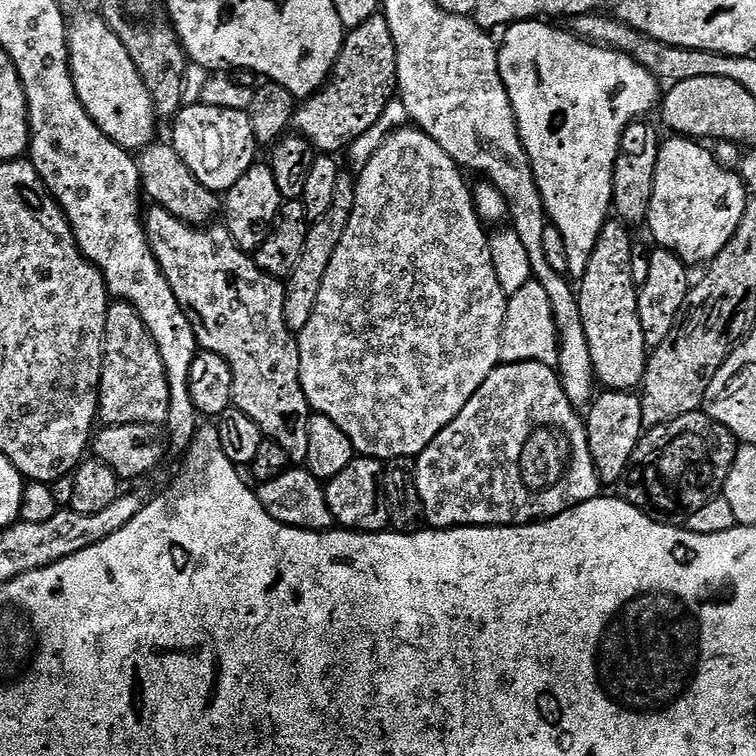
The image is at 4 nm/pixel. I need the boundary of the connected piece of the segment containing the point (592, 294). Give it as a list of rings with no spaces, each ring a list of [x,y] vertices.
[[[608,222],[604,229],[602,229],[600,237],[602,237],[602,244],[598,245],[598,252],[592,252],[596,255],[594,262],[589,262],[586,268],[586,274],[584,279],[579,281],[578,284],[578,297],[581,308],[582,322],[585,324],[586,338],[589,340],[589,352],[593,358],[593,370],[595,372],[595,379],[599,381],[603,387],[608,390],[636,390],[644,383],[644,371],[648,368],[648,357],[650,355],[650,349],[646,341],[644,341],[644,335],[642,334],[642,326],[640,325],[640,319],[638,318],[638,302],[636,297],[638,295],[638,280],[632,277],[632,236],[628,232],[629,229],[620,222]]]

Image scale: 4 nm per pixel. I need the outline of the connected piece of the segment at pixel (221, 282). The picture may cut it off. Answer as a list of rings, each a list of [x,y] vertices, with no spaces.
[[[159,206],[149,207],[149,212],[146,212],[146,231],[148,233],[148,245],[152,247],[152,252],[156,256],[157,262],[160,263],[160,269],[163,270],[165,278],[170,282],[170,286],[176,295],[176,304],[179,305],[186,313],[188,320],[192,324],[191,335],[194,337],[195,343],[199,345],[203,351],[213,352],[218,354],[224,360],[228,361],[228,365],[232,367],[232,390],[234,393],[234,408],[235,411],[246,414],[259,428],[263,424],[278,424],[276,420],[270,420],[272,414],[280,418],[280,412],[288,410],[288,402],[308,402],[306,394],[300,385],[300,346],[297,337],[294,335],[291,328],[288,327],[288,320],[284,317],[284,298],[286,288],[277,277],[268,275],[257,267],[255,259],[249,253],[243,252],[237,244],[232,241],[232,237],[227,234],[219,236],[216,232],[208,232],[207,227],[193,226],[187,224],[185,220],[180,220],[174,214],[170,214],[166,209]]]

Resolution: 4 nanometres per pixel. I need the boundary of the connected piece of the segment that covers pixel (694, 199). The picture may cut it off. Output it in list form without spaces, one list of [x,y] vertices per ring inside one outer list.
[[[692,138],[666,139],[659,145],[656,173],[653,175],[653,198],[650,200],[650,210],[646,228],[652,231],[655,242],[661,248],[680,257],[685,265],[704,264],[715,261],[716,257],[738,230],[744,211],[748,209],[750,193],[741,177],[735,171],[726,169],[716,161],[715,155],[708,152],[703,143]]]

